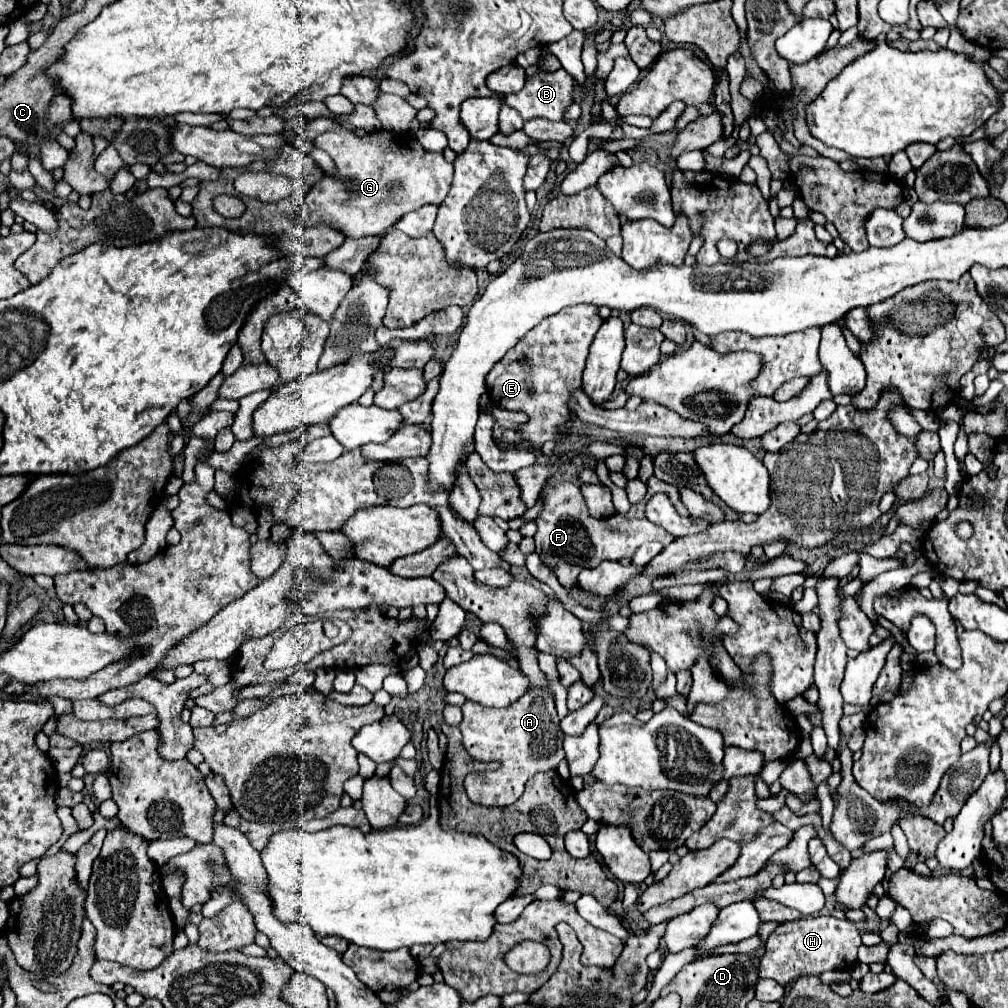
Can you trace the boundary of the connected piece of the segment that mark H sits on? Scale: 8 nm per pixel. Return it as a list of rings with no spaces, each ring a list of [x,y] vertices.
[[[819,916],[782,923],[768,937],[766,953],[758,965],[758,973],[760,979],[774,979],[788,987],[800,975],[820,975],[832,969],[852,969],[860,945],[860,931],[848,920]]]

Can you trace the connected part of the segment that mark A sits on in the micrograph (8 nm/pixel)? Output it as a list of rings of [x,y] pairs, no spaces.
[[[548,687],[530,689],[524,697],[506,709],[486,709],[484,705],[466,701],[462,705],[462,713],[464,719],[460,723],[460,731],[464,735],[464,747],[468,753],[478,761],[500,763],[498,771],[466,775],[464,789],[472,803],[484,807],[506,807],[512,803],[512,795],[522,795],[524,785],[532,775],[538,771],[556,769],[564,759],[560,717],[556,715]]]

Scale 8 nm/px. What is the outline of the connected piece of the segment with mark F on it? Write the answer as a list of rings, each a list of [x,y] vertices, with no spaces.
[[[550,481],[544,485],[542,497],[544,509],[536,519],[538,531],[534,535],[536,553],[540,555],[544,565],[554,571],[560,585],[566,589],[578,587],[578,573],[582,569],[594,569],[602,561],[618,561],[622,557],[632,557],[634,551],[648,541],[660,541],[662,545],[670,545],[674,541],[674,535],[666,533],[666,529],[650,523],[644,517],[646,499],[632,505],[630,511],[624,515],[614,513],[606,519],[594,519],[588,515],[580,487],[574,483]]]

